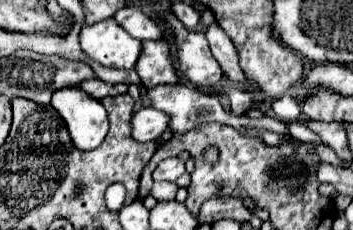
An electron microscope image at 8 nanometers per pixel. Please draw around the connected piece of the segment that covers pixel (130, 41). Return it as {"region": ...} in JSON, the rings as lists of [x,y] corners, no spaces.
{"region":[[[113,18],[93,26],[83,26],[79,42],[87,56],[93,56],[93,60],[107,68],[131,70],[143,50],[141,40],[125,32],[125,28],[119,26]]]}

